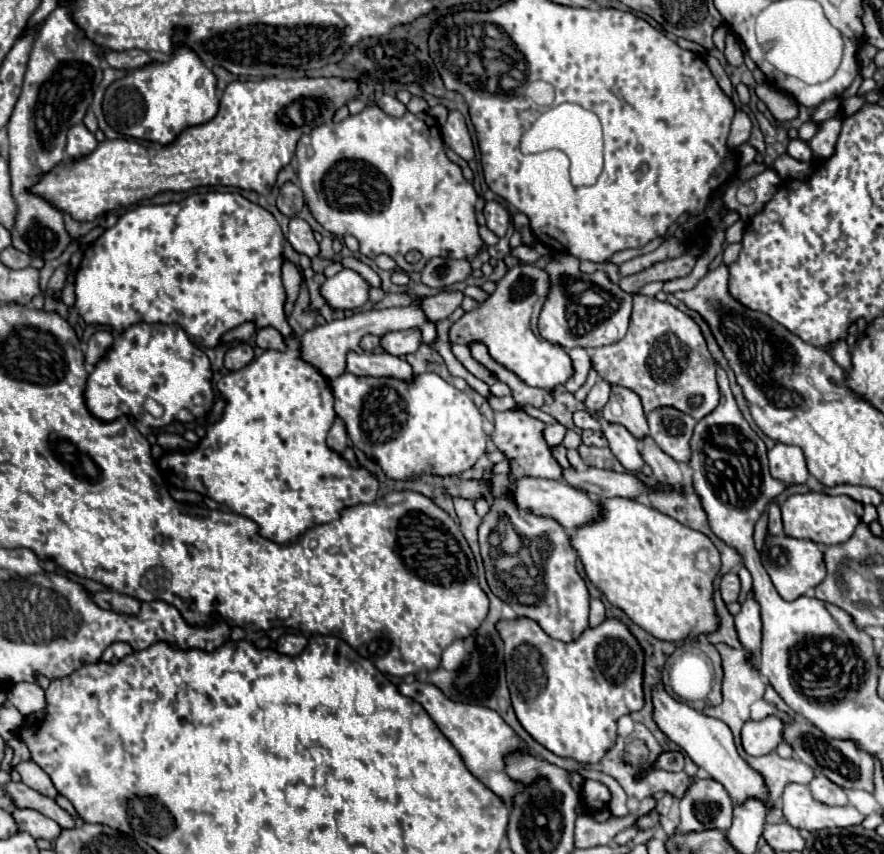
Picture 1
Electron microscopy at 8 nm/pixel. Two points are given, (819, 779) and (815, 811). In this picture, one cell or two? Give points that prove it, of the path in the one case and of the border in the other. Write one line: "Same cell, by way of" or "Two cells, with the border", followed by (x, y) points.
Two cells, with the border (808, 785), (810, 792), (812, 793), (812, 796), (814, 796), (816, 800), (819, 800), (820, 802), (827, 804), (828, 806), (845, 806), (848, 804)

